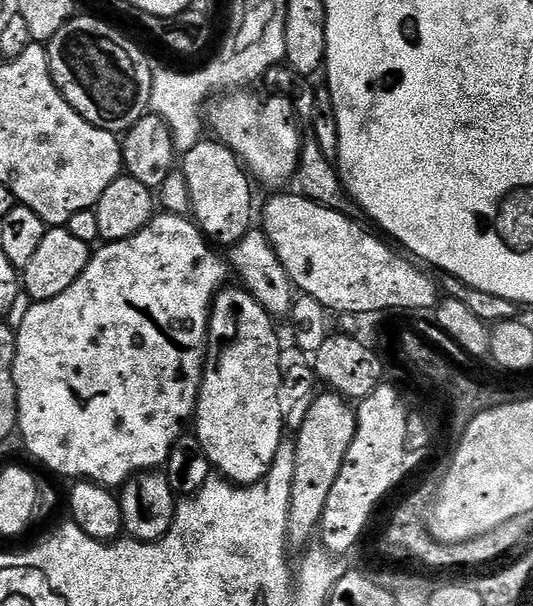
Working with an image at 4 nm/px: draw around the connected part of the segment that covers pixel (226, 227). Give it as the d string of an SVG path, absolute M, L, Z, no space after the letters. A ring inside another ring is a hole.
M204 138L189 152L183 153L182 160L184 160L182 175L188 183L190 194L190 216L196 227L213 245L224 250L242 242L244 235L254 228L252 224L254 184L239 158L219 140Z

